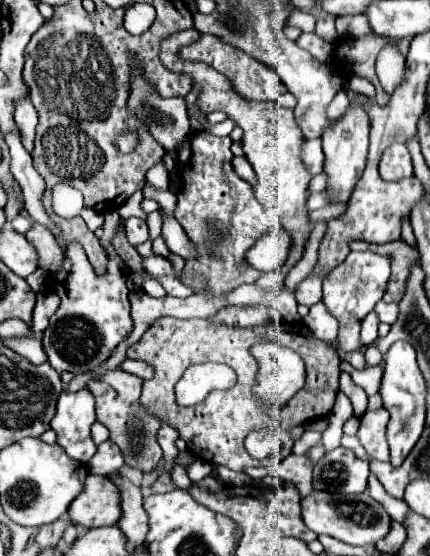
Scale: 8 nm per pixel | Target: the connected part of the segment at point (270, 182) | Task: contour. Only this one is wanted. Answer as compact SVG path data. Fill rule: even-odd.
M187 29L187 31L179 31L179 33L173 33L173 35L165 37L161 41L161 63L165 67L169 67L169 71L185 73L185 75L191 77L193 87L197 87L197 91L199 91L197 105L201 107L201 111L205 111L205 113L223 111L243 129L245 157L249 159L249 163L253 165L255 175L257 175L257 181L253 185L255 199L265 207L265 211L269 215L279 217L285 231L291 235L289 257L287 257L285 265L281 267L281 273L285 275L301 259L305 239L309 237L309 219L307 219L305 199L307 199L307 185L311 181L311 175L303 169L301 159L299 159L299 149L301 149L301 143L303 143L301 129L297 127L291 109L277 109L277 105L271 103L271 101L265 101L265 103L245 101L245 99L237 97L237 93L233 91L233 87L231 87L229 79L225 79L225 75L217 73L215 69L211 69L203 63L179 61L177 59L177 53L179 53L177 49L193 43L201 35L195 29Z

